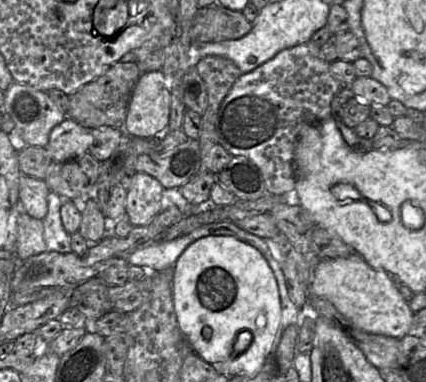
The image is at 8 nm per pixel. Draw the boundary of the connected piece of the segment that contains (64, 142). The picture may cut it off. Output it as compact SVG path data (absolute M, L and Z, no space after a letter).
M67 116L50 132L45 148L51 160L55 163L64 163L76 160L87 153L93 143L90 130Z

